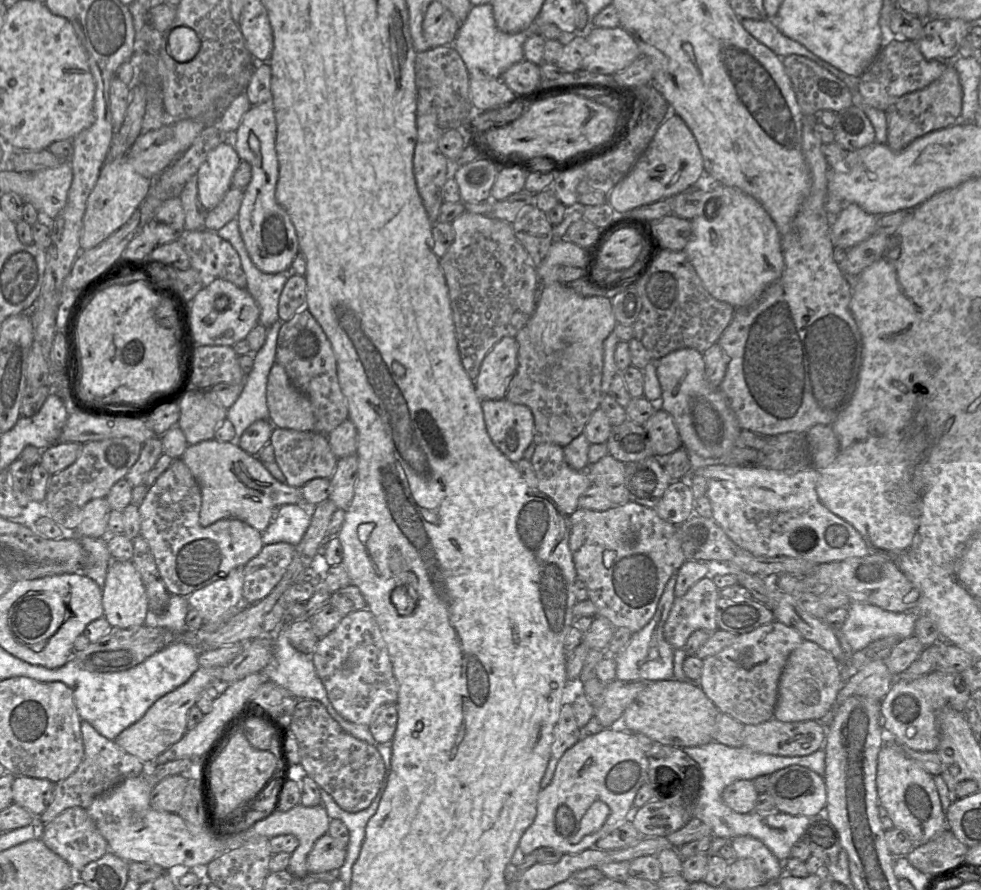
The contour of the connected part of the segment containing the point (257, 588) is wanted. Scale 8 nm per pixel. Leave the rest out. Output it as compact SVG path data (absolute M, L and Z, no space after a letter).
M285 542L264 545L259 554L243 567L243 599L247 604L259 602L273 590L291 563L294 548L295 546Z

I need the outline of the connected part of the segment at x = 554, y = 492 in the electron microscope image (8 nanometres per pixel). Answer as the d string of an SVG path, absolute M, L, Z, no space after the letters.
M553 443L538 444L530 460L538 481L538 489L549 496L565 515L572 515L579 497L592 485L587 470L571 468L564 458L563 448Z

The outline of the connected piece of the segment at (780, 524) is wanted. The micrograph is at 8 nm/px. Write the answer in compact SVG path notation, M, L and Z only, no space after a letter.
M711 464L695 467L680 481L691 486L694 476L703 476L707 481L706 496L710 500L716 523L737 546L755 556L785 556L824 564L869 554L869 548L856 528L831 512L820 501L817 493L820 471L814 467L796 473L786 473L760 466Z

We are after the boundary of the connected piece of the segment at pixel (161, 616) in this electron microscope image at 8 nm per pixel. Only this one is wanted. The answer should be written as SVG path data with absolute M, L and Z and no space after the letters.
M171 595L164 613L148 610L145 625L163 627L173 632L186 631L185 618L189 610L187 597Z

